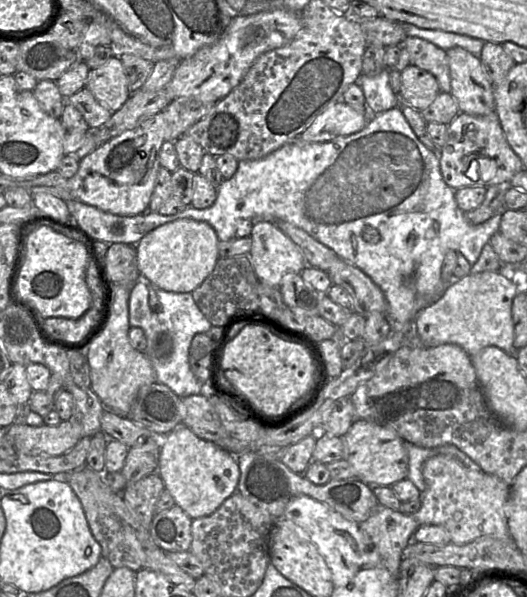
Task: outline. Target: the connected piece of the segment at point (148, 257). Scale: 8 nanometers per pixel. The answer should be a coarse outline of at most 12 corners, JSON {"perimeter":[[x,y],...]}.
{"perimeter":[[207,222],[161,225],[134,246],[162,290],[192,293],[220,258]]}

